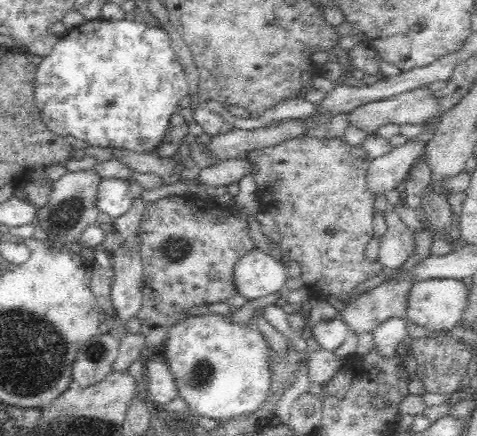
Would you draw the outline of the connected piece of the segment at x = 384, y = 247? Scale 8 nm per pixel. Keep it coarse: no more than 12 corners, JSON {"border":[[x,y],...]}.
{"border":[[388,205],[378,262],[399,269],[414,250],[413,231]]}

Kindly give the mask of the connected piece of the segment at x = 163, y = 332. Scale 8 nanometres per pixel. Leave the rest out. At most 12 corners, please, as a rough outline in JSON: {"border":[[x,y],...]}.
{"border":[[215,200],[146,203],[137,318],[148,353],[236,294],[256,244]]}

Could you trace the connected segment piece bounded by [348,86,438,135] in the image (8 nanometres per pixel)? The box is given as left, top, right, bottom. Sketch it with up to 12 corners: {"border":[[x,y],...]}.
{"border":[[424,86],[356,107],[350,126],[424,125],[436,114]]}

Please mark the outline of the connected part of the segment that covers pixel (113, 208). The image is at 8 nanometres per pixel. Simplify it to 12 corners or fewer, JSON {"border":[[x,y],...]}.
{"border":[[102,179],[98,210],[112,219],[134,199],[127,179]]}

